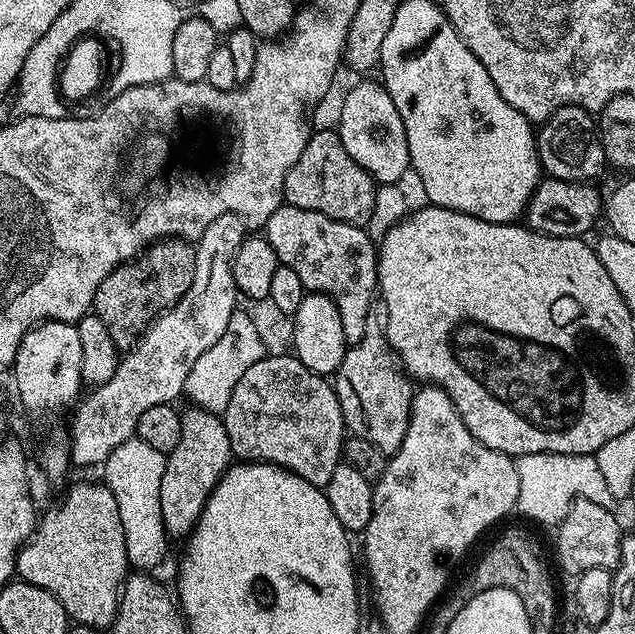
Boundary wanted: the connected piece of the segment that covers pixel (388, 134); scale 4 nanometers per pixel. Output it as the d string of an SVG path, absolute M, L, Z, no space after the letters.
M369 79L358 80L361 81L358 85L351 86L349 94L341 101L341 142L347 147L347 155L367 170L378 186L396 185L411 169L403 119L399 111L395 111L395 103L391 103L391 95L384 84L365 80Z

